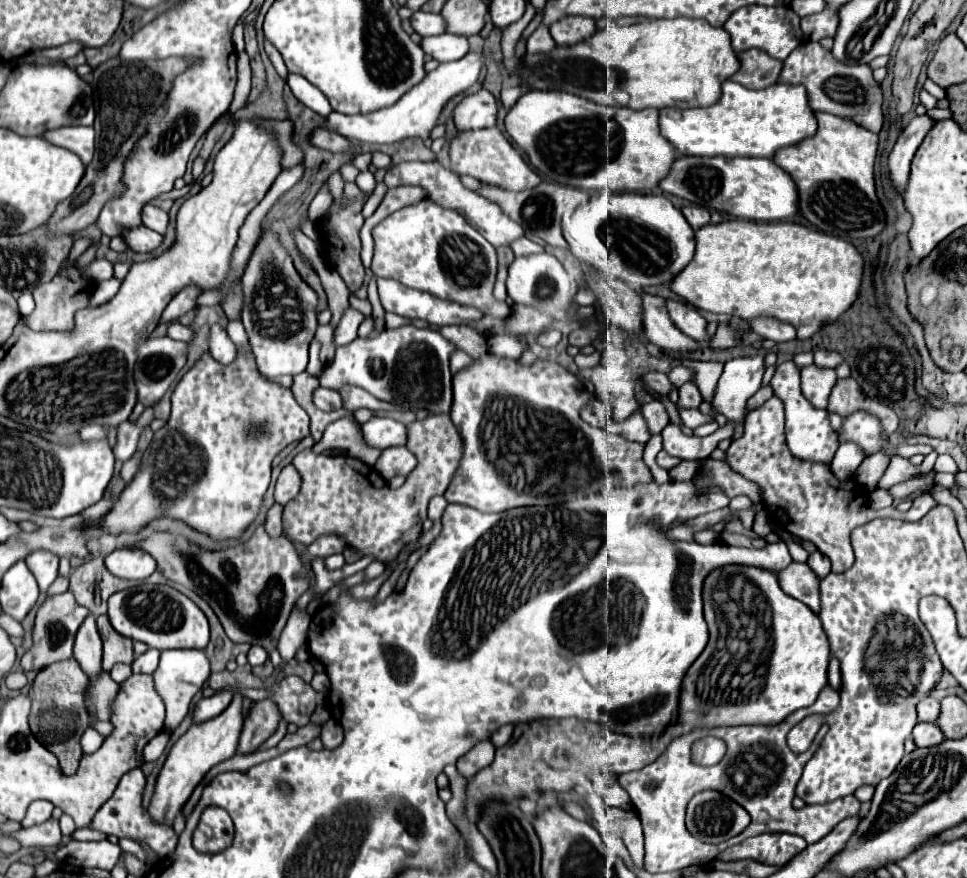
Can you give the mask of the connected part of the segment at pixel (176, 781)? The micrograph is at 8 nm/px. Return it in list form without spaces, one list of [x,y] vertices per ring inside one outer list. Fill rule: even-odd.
[[[231,706],[221,712],[221,716],[215,716],[213,720],[205,720],[205,724],[193,724],[171,748],[165,766],[157,778],[155,794],[149,804],[149,814],[163,824],[173,824],[177,812],[181,806],[189,800],[195,786],[205,778],[209,768],[229,760],[237,752],[239,736],[241,736],[243,716],[241,710],[231,710]]]

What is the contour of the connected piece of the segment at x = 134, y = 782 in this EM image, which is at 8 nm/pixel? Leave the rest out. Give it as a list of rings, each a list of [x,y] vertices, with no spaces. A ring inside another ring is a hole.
[[[131,770],[127,772],[115,794],[99,808],[97,816],[93,818],[93,824],[89,824],[89,828],[103,832],[105,836],[117,836],[117,838],[131,838],[131,840],[141,840],[145,842],[157,856],[163,858],[163,824],[153,824],[153,820],[149,820],[147,810],[143,808],[143,790],[145,790],[145,774],[143,770]]]

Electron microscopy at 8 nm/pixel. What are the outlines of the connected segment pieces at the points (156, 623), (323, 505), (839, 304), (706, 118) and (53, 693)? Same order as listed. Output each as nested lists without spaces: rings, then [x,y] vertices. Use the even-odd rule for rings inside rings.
[[[139,584],[121,590],[109,598],[107,616],[111,626],[125,638],[145,642],[149,648],[197,648],[203,650],[209,642],[209,622],[205,614],[179,590],[165,584]]]
[[[449,414],[445,416],[431,416],[427,420],[415,420],[409,430],[407,448],[417,456],[417,468],[405,478],[405,484],[401,488],[389,488],[387,482],[367,464],[363,464],[357,458],[349,456],[323,456],[313,454],[313,450],[303,450],[293,458],[293,466],[301,474],[301,490],[299,494],[283,506],[283,530],[285,536],[291,542],[299,542],[303,546],[309,546],[323,534],[337,534],[345,540],[347,546],[359,550],[363,556],[373,556],[375,560],[389,564],[397,558],[397,554],[403,550],[405,540],[403,536],[409,534],[419,520],[427,518],[427,504],[433,496],[443,494],[449,486],[449,480],[453,472],[457,470],[459,458],[461,458],[461,436],[455,430]]]
[[[733,219],[723,220],[719,224],[707,224],[705,228],[699,228],[695,232],[695,254],[693,260],[669,282],[669,290],[677,296],[681,296],[683,300],[687,300],[689,304],[693,304],[699,310],[707,310],[713,314],[725,314],[725,316],[737,316],[743,320],[753,320],[757,316],[771,316],[777,318],[781,322],[789,322],[797,328],[799,340],[807,340],[811,338],[823,324],[837,320],[857,298],[857,290],[861,284],[861,274],[863,274],[863,258],[861,254],[845,240],[835,238],[835,236],[827,236],[825,232],[811,229],[806,225],[796,222],[753,222],[753,220]]]
[[[727,80],[721,90],[717,104],[709,108],[661,108],[659,128],[665,140],[669,140],[677,154],[683,156],[759,156],[771,158],[779,148],[793,146],[817,132],[817,120],[807,102],[807,92],[803,86],[773,84],[765,90],[747,90],[745,86]]]
[[[65,660],[43,668],[29,688],[31,698],[29,728],[33,736],[59,758],[59,766],[65,774],[75,774],[81,758],[79,738],[89,726],[89,714],[85,712],[83,694],[85,694],[85,672],[77,664],[77,660]]]

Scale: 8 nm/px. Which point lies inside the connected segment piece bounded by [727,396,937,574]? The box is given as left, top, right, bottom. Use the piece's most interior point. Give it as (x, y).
(804, 498)

